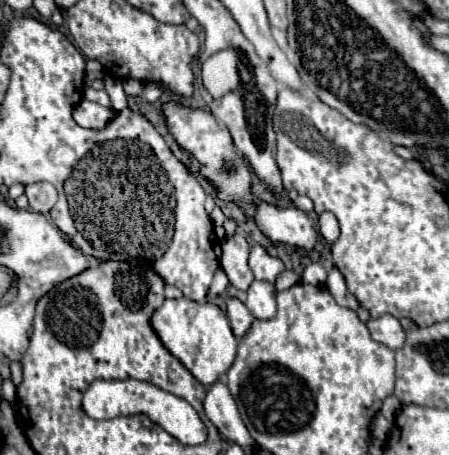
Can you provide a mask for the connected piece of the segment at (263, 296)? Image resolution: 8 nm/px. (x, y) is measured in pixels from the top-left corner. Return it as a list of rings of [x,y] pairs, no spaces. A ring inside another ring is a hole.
[[[254,281],[248,287],[246,307],[256,319],[268,319],[276,315],[276,289],[268,281]]]

